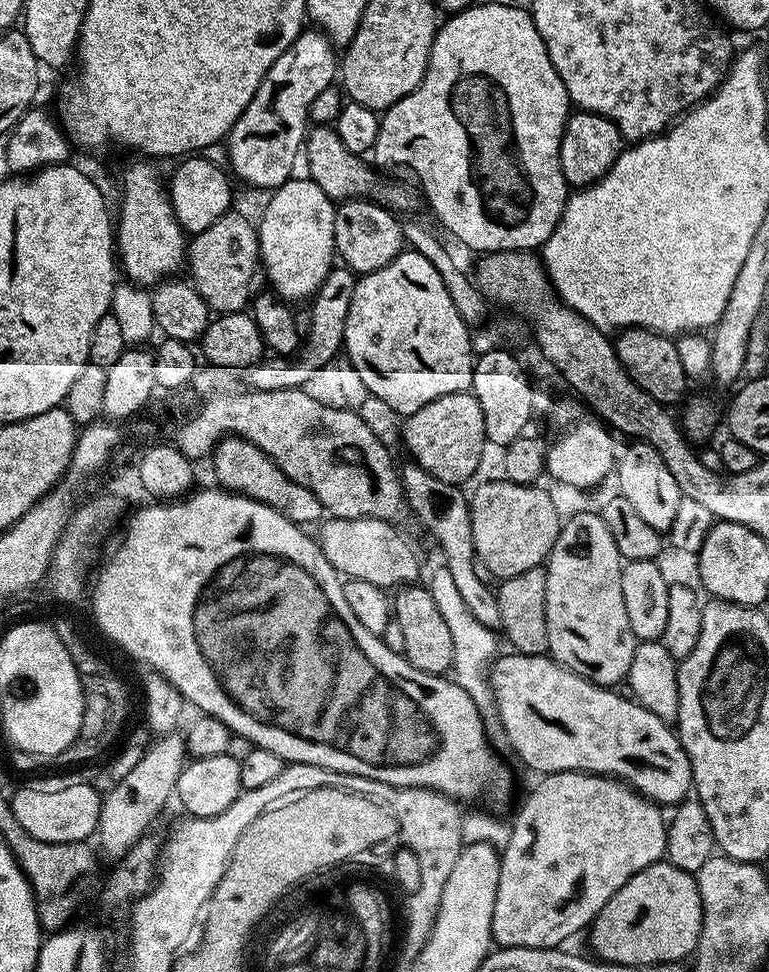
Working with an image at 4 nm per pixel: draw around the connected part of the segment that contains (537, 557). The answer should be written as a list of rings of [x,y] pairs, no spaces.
[[[507,478],[488,480],[470,492],[468,509],[470,510],[470,530],[479,567],[489,577],[496,576],[497,581],[514,578],[525,570],[541,567],[552,553],[554,542],[560,536],[562,516],[556,513],[556,504],[540,489],[540,486],[521,486]]]

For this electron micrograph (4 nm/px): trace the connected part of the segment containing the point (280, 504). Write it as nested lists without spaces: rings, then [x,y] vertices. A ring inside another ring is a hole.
[[[227,435],[212,449],[212,476],[223,491],[238,496],[248,496],[257,500],[259,504],[280,512],[294,524],[309,526],[314,520],[319,521],[325,515],[324,508],[298,482],[294,482],[277,464],[266,455],[258,446],[254,446],[241,436]],[[320,516],[320,517],[319,517]]]

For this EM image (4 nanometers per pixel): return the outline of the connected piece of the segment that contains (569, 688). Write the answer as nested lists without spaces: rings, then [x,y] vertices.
[[[513,651],[511,655],[501,655],[491,665],[492,699],[495,715],[500,715],[504,726],[504,734],[526,767],[533,768],[536,774],[595,772],[601,776],[614,776],[661,806],[675,806],[693,791],[690,758],[680,744],[679,735],[673,729],[671,732],[665,721],[650,714],[650,710],[633,702],[627,695],[619,696],[616,693],[619,691],[591,684],[569,668],[557,664],[547,654],[526,656]]]

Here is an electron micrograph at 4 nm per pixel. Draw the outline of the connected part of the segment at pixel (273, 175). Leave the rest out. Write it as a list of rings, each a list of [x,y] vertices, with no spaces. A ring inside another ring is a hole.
[[[319,30],[301,31],[298,39],[285,50],[270,66],[266,78],[262,78],[260,89],[250,98],[250,106],[234,122],[234,126],[228,131],[226,137],[226,164],[231,175],[237,181],[242,181],[250,188],[267,188],[275,190],[284,185],[287,180],[293,179],[296,168],[296,160],[301,159],[305,139],[310,131],[309,112],[311,103],[322,90],[326,90],[338,76],[338,56],[334,51],[332,42]]]

